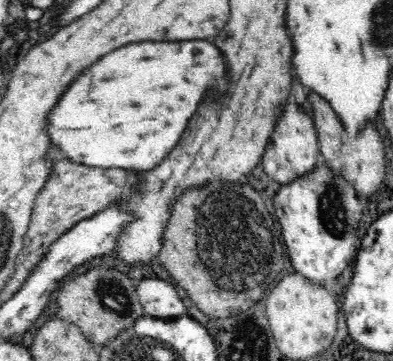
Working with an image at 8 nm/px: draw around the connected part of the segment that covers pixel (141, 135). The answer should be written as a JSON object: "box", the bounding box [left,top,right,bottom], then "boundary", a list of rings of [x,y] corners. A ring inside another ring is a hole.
{"box":[45,40,225,171],"boundary":[[[211,40],[128,43],[83,68],[49,110],[45,133],[64,158],[90,168],[149,171],[174,148],[204,93],[225,93],[223,57]]]}

